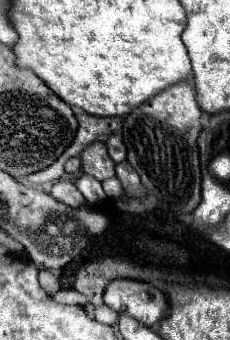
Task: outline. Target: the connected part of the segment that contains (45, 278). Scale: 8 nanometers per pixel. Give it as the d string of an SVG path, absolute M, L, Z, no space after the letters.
M40 271L40 287L48 293L48 295L54 295L58 289L60 289L60 283L58 283L58 279L54 277L54 275L50 275L48 271Z

